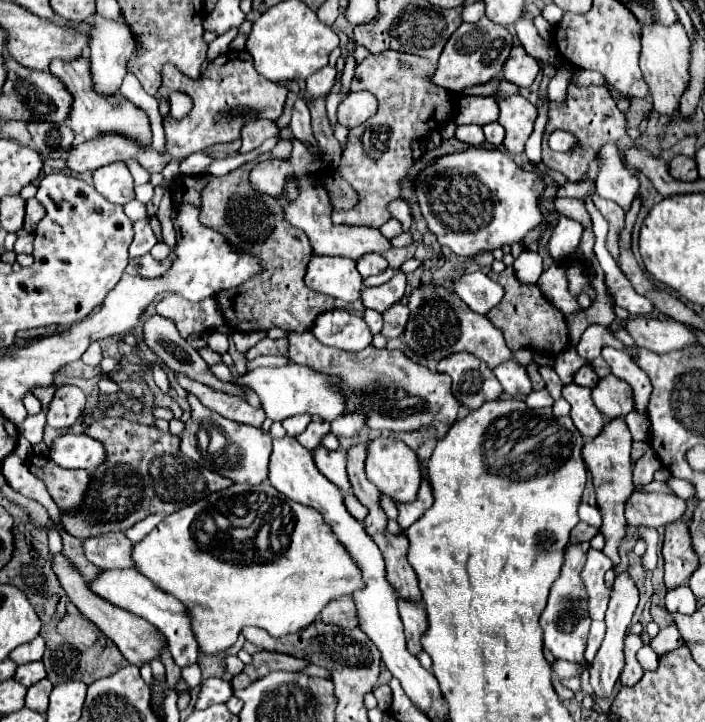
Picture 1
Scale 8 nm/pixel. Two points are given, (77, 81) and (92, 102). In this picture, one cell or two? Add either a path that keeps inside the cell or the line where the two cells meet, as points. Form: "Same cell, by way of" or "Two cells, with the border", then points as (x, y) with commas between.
Same cell, by way of (80, 94)

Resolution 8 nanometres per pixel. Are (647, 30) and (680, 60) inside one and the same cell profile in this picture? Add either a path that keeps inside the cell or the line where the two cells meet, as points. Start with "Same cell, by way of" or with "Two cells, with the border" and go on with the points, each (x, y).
Same cell, by way of (662, 49)

